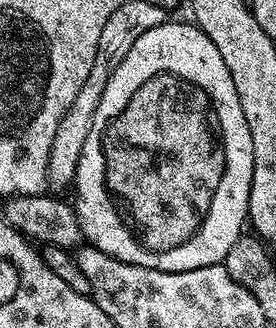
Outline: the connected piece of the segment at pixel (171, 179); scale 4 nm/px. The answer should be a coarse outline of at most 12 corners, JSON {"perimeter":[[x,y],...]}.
{"perimeter":[[192,21],[143,32],[99,97],[84,241],[224,263],[252,175],[235,80]]}

